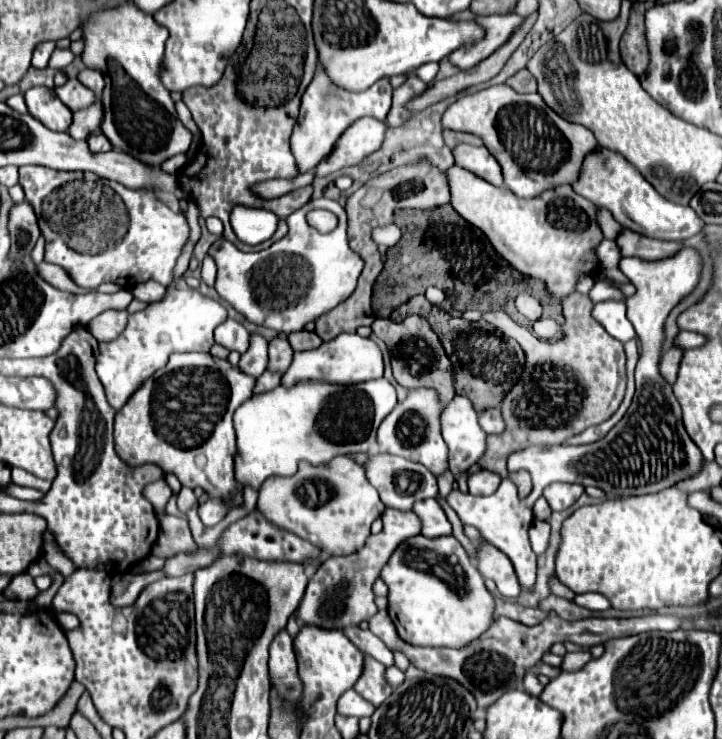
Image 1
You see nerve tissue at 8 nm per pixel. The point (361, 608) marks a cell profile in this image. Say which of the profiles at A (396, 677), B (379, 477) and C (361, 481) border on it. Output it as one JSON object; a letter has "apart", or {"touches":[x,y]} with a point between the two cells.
{"A":"apart","B":{"touches":[398,509]},"C":{"touches":[348,553]}}

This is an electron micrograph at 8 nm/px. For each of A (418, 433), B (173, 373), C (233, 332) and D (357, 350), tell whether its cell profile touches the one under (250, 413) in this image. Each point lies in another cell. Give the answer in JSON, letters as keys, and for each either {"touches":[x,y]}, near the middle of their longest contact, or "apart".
{"A":{"touches":[380,423]},"B":{"touches":[236,440]},"C":"apart","D":{"touches":[330,383]}}

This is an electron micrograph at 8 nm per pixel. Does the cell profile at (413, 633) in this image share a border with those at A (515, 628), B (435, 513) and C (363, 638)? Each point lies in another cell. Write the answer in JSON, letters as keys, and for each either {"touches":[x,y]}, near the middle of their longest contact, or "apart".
{"A":{"touches":[432,646]},"B":{"touches":[434,537]},"C":"apart"}

